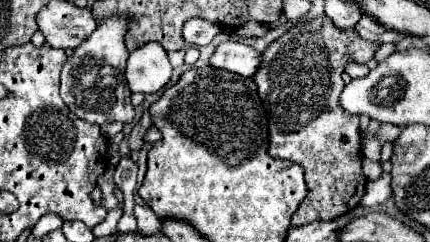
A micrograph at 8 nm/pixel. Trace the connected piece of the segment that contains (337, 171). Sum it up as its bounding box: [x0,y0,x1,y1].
[253,16,377,226]

